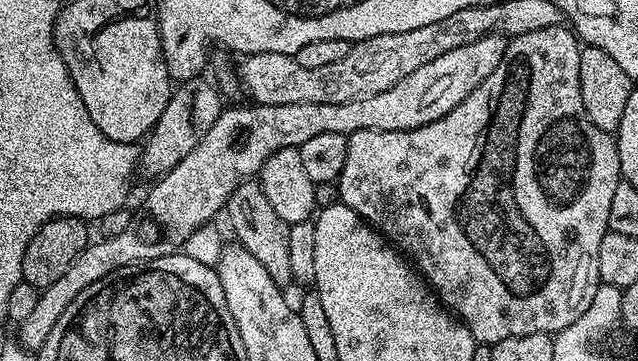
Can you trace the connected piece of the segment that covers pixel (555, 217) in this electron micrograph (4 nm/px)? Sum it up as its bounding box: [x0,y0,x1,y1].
[337,24,622,344]

